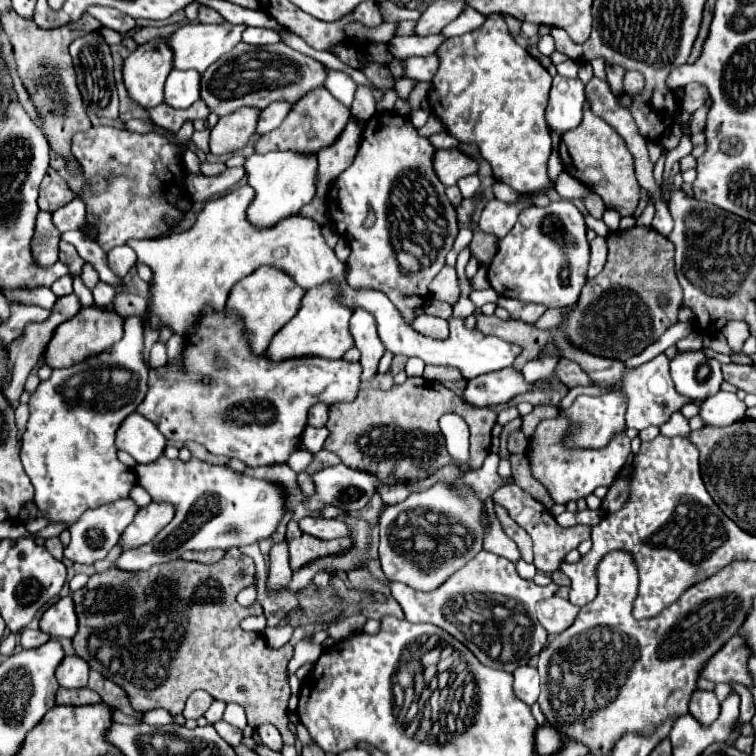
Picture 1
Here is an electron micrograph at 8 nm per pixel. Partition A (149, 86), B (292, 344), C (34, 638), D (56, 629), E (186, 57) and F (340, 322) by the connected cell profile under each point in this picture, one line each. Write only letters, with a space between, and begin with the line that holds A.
A
B F
C
D
E

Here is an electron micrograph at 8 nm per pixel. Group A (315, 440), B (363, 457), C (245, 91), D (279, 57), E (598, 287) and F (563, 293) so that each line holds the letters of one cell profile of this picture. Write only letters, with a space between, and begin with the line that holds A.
A
B
C D
E
F

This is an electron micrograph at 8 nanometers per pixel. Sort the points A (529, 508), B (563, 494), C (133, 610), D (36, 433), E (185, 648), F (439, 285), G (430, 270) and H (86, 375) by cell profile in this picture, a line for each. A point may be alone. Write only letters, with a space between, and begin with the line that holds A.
A
B
C E
D H
F
G

